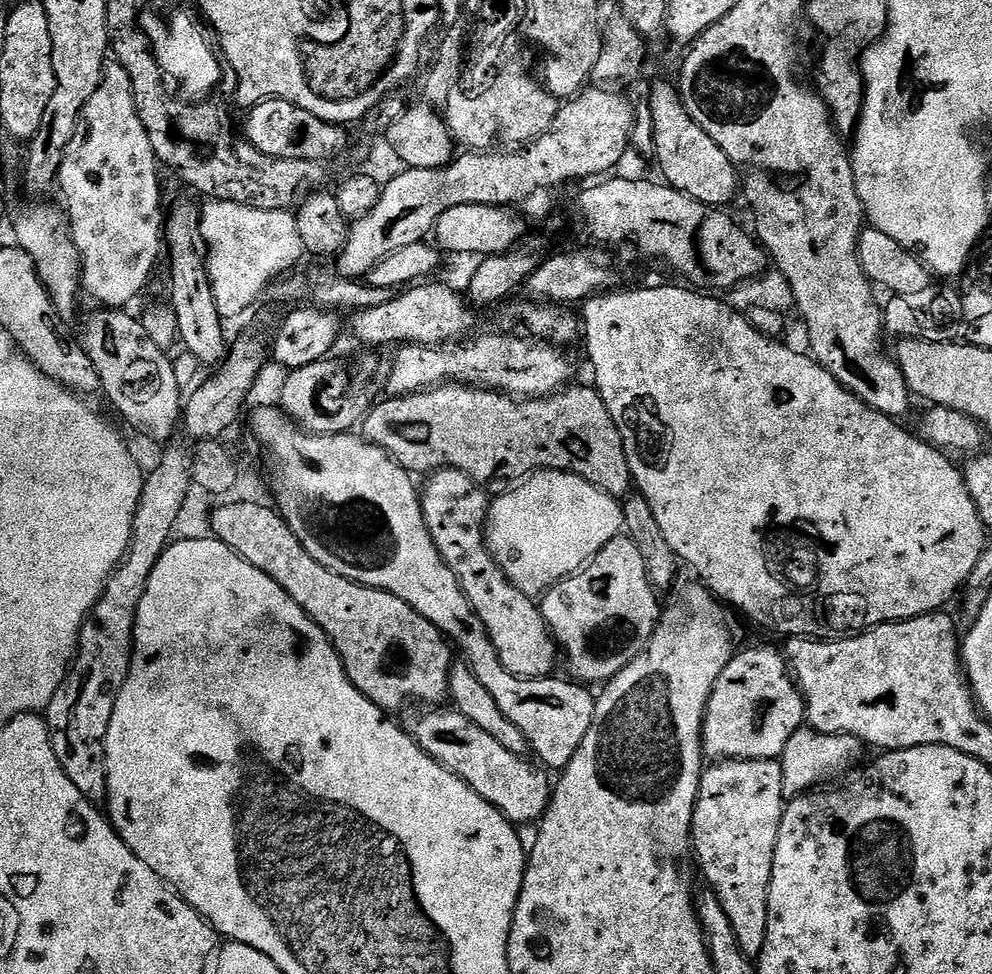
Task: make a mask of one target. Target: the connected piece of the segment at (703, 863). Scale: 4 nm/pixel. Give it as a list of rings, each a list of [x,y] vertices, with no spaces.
[[[721,760],[703,769],[700,777],[700,793],[696,799],[696,809],[692,819],[692,846],[691,851],[696,852],[696,860],[708,879],[711,895],[718,898],[722,910],[726,910],[726,918],[730,918],[730,926],[734,926],[734,938],[738,938],[738,946],[742,946],[744,955],[749,958],[758,958],[762,954],[762,946],[766,942],[766,926],[768,925],[768,895],[770,894],[770,878],[774,866],[774,850],[778,842],[778,830],[784,817],[786,795],[784,796],[784,772],[780,769],[781,761],[774,760]]]

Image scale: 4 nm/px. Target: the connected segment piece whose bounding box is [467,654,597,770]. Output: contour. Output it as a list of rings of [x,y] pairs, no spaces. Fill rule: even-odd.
[[[488,654],[485,660],[469,659],[467,665],[474,678],[486,686],[490,698],[498,702],[498,710],[502,710],[518,730],[522,730],[531,755],[545,769],[564,769],[570,758],[574,758],[578,746],[582,746],[582,738],[586,738],[586,730],[590,729],[594,718],[597,697],[588,693],[591,691],[587,687],[568,678],[556,680],[510,674],[495,654]]]

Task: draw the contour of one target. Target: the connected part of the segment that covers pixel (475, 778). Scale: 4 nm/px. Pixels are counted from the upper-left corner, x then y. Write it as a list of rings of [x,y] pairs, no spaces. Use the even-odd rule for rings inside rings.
[[[444,710],[425,711],[428,713],[417,722],[414,739],[420,749],[482,794],[486,802],[494,805],[513,824],[523,826],[531,820],[532,823],[539,821],[552,798],[553,785],[550,780],[548,784],[549,773],[531,759],[510,754],[510,750],[504,749],[495,738],[490,738],[482,726],[474,726],[474,722],[461,712],[440,711]]]

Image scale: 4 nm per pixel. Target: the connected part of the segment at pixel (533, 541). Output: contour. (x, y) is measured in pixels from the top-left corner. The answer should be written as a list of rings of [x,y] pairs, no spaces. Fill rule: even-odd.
[[[533,472],[513,488],[516,488],[513,492],[504,492],[489,503],[486,535],[488,549],[499,562],[508,581],[527,596],[543,597],[552,585],[580,571],[609,542],[621,535],[625,527],[621,501],[573,472]]]

